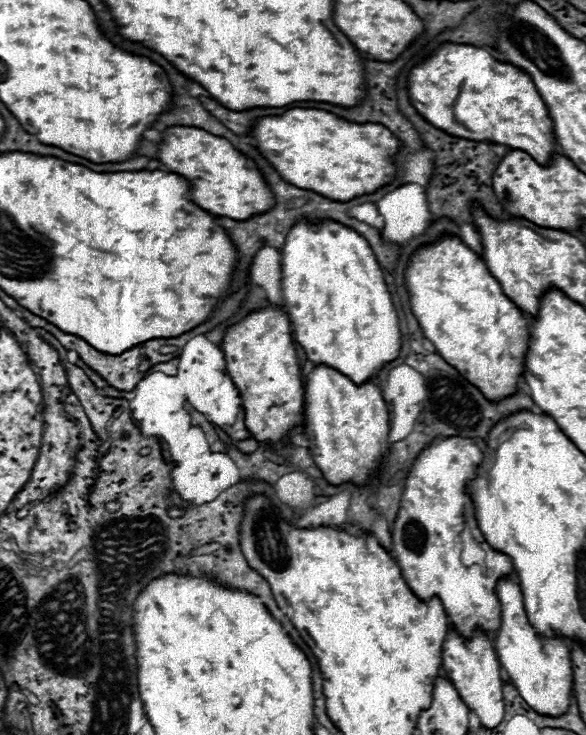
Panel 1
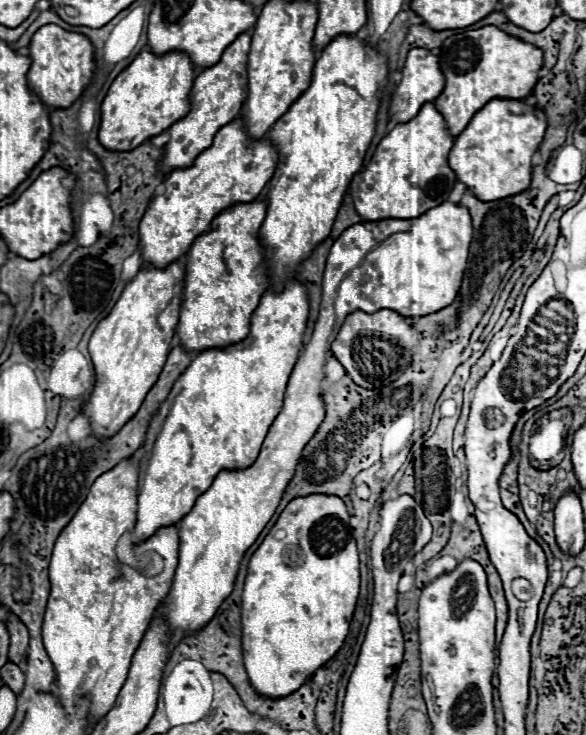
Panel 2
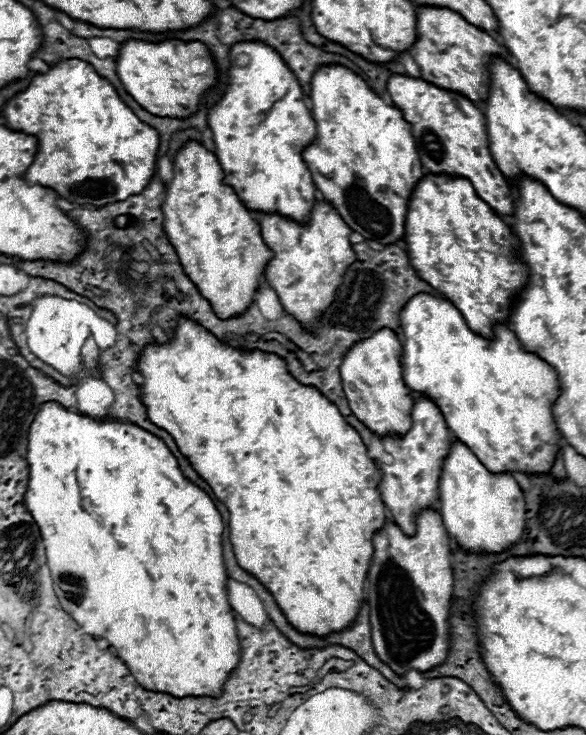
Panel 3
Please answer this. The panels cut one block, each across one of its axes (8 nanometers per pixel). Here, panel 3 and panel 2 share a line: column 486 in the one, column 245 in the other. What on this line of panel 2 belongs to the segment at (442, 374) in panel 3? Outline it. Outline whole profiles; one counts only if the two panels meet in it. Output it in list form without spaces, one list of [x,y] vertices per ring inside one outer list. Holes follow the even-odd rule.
[[[296,280],[288,282],[284,290],[278,294],[274,290],[266,290],[258,308],[252,314],[250,332],[246,340],[226,348],[204,350],[182,372],[182,376],[174,384],[180,386],[180,392],[172,402],[164,426],[154,442],[152,456],[144,470],[142,482],[138,484],[138,518],[132,532],[134,544],[146,542],[160,528],[172,526],[174,522],[182,520],[192,510],[196,498],[202,492],[206,492],[206,488],[212,484],[218,472],[244,470],[254,464],[270,424],[282,410],[286,384],[298,360],[306,322],[308,322],[308,296],[306,288],[300,282]]]

